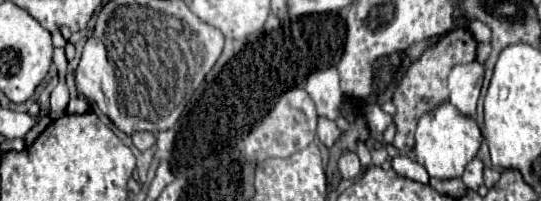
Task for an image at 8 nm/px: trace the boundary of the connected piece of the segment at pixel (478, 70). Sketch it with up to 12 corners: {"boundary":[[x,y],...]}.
{"boundary":[[459,64],[449,74],[449,102],[475,116],[485,68]]}

